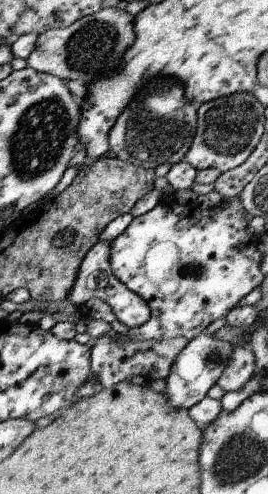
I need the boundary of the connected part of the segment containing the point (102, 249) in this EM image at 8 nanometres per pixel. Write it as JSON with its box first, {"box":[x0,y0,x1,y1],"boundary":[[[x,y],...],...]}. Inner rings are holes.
{"box":[66,241,152,328],"boundary":[[[98,241],[89,251],[80,263],[76,280],[68,293],[66,300],[70,301],[76,308],[82,306],[90,299],[102,299],[107,302],[118,317],[122,324],[128,325],[130,328],[142,326],[148,322],[152,316],[149,304],[128,290],[122,282],[120,282],[112,272],[109,265],[110,243],[108,241]]]}

